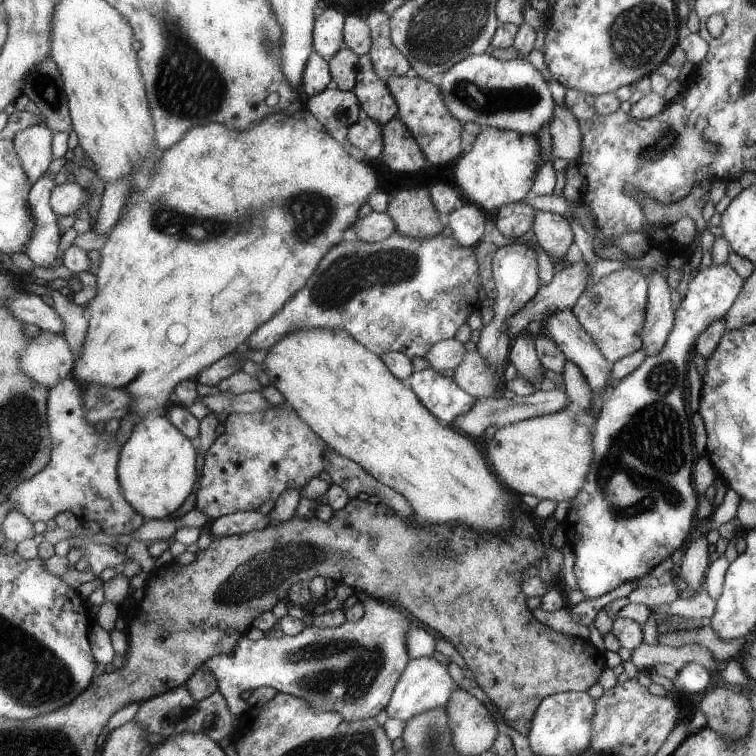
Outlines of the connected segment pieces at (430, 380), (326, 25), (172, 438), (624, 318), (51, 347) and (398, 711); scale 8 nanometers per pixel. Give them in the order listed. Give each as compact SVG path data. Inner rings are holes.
M426 369L423 371L414 371L409 378L409 383L414 392L416 392L422 403L442 422L444 425L451 425L459 416L471 411L475 397L460 389L450 377L440 375L435 369Z
M327 7L317 16L314 53L320 54L325 59L332 58L344 46L342 26L345 26L344 14L338 8Z
M165 413L154 420L144 418L123 444L117 473L124 496L138 512L147 520L167 520L188 500L196 486L196 450Z
M625 266L620 272L610 272L598 284L584 290L573 311L583 328L599 346L603 355L614 364L617 360L640 350L643 324L646 322L650 285L642 271Z
M44 331L44 334L30 339L25 352L21 355L21 371L24 371L36 382L46 385L49 390L62 382L62 379L72 376L74 368L74 354L72 354L68 342L62 336L48 331Z
M434 655L411 659L399 682L396 683L394 693L385 710L390 719L395 719L400 724L404 724L408 719L419 715L421 712L442 705L446 706L455 692L455 688L456 684L450 676L447 665L436 660Z

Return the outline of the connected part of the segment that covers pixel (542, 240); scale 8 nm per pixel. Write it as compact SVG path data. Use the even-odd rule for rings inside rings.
M536 211L532 230L536 242L547 252L554 266L558 261L566 263L566 252L574 242L574 235L565 216L550 211Z

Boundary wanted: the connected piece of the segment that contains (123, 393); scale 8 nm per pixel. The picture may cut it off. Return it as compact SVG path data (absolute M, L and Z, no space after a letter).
M92 383L86 386L85 411L87 419L93 424L111 418L124 418L132 411L133 398L124 388L112 388L106 385Z

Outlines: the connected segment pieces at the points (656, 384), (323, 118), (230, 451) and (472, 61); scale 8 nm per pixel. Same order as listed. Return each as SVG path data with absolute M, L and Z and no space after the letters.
M714 265L707 270L699 268L698 272L691 275L690 283L685 297L681 300L680 306L675 311L674 328L671 330L670 336L663 346L663 349L653 357L646 357L642 364L627 376L620 379L618 386L614 387L612 396L603 403L600 410L599 417L593 433L593 449L595 450L595 458L593 459L592 468L587 476L587 482L581 489L579 494L572 500L567 517L562 526L566 529L567 543L576 554L574 564L574 576L576 577L576 584L578 589L584 595L585 599L599 599L601 596L614 591L616 587L628 581L636 581L650 573L650 570L670 557L674 550L680 548L680 544L686 540L692 522L694 522L694 514L696 514L696 506L698 506L698 496L694 490L694 482L692 482L692 464L694 464L694 456L692 456L692 434L690 434L690 422L686 418L686 410L684 410L684 392L682 387L684 378L686 378L686 362L689 362L690 350L692 344L696 342L698 334L705 328L708 328L712 322L725 318L727 312L734 306L738 296L742 294L743 284L745 280L728 265Z
M333 85L311 96L307 107L328 132L342 128L350 129L362 116L360 100L355 92L344 91Z
M286 402L252 414L229 414L222 423L222 427L223 434L219 434L202 457L203 470L200 471L199 487L195 499L194 509L208 516L210 520L238 511L256 511L268 500L276 502L284 491L302 489L312 478L319 477L322 470L327 470L325 453L330 446Z
M490 53L472 55L447 70L436 82L448 111L460 121L475 122L483 127L518 131L538 136L544 124L550 124L555 108L550 86L526 57L503 61Z

